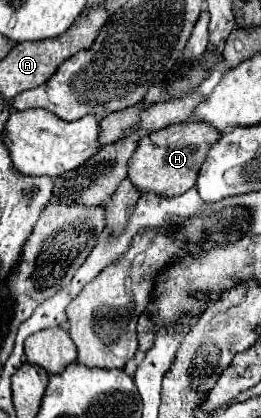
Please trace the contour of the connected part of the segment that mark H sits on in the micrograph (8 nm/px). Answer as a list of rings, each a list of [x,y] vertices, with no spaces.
[[[191,120],[175,126],[171,124],[159,132],[151,132],[139,142],[137,152],[129,162],[129,178],[143,192],[179,196],[179,192],[185,192],[195,184],[199,168],[219,136],[221,134],[215,132],[215,128],[207,128],[207,124]]]

